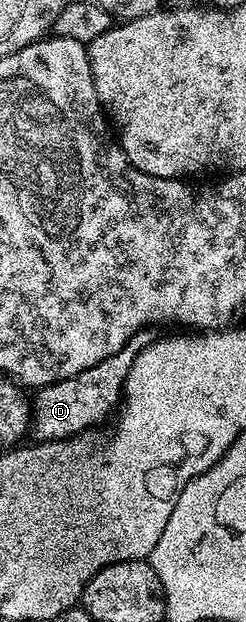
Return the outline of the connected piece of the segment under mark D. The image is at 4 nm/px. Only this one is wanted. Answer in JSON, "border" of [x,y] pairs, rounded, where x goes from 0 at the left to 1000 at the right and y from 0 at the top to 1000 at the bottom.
{"border":[[[598,529],[565,531],[492,563],[463,566],[463,572],[431,572],[431,579],[382,585],[382,592],[350,592],[317,598],[317,605],[159,622],[142,629],[146,640],[138,633],[126,641],[126,696],[146,696],[142,703],[167,711],[236,711],[252,704],[301,704],[362,688],[419,686],[419,678],[435,680],[484,654],[528,585],[545,585],[561,566],[589,563],[626,548],[622,539],[602,537],[614,535]]]}

